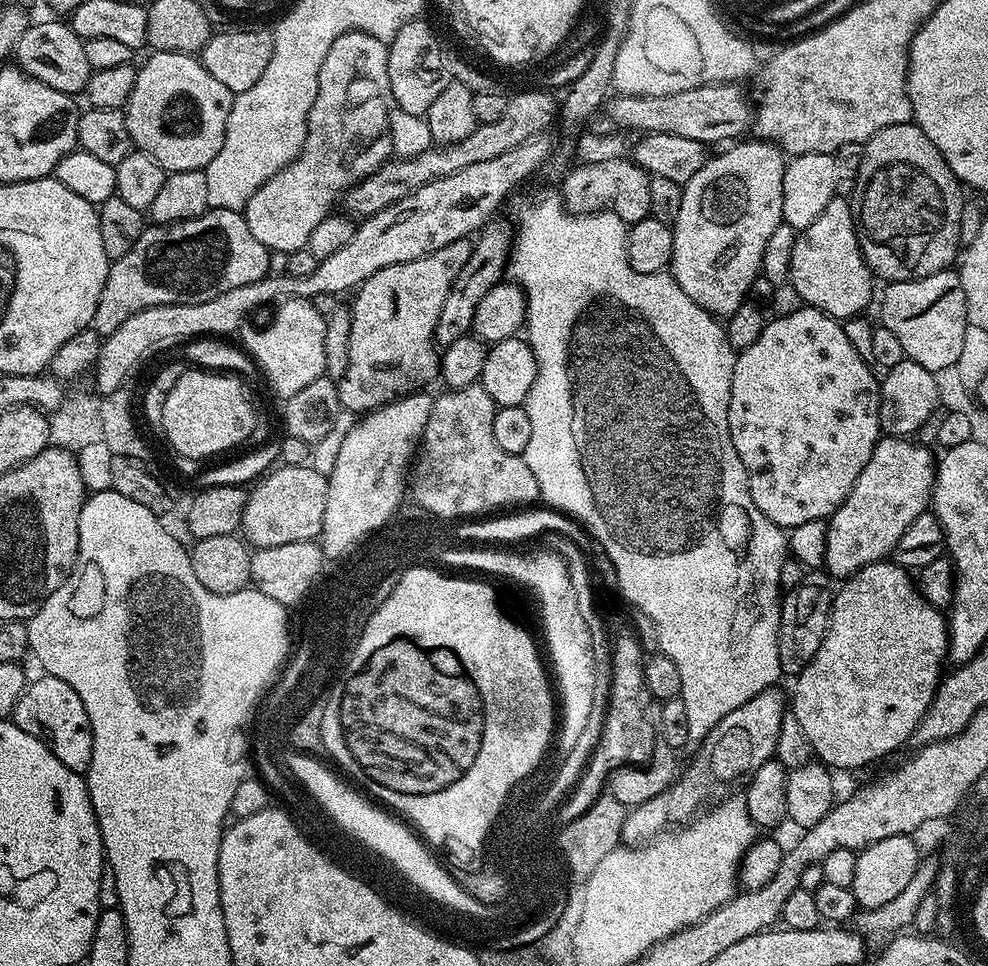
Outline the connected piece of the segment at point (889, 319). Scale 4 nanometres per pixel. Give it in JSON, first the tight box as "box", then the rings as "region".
{"box":[880,270,968,374],"region":[[[945,270],[938,274],[930,274],[917,280],[893,280],[887,285],[884,297],[880,300],[880,316],[882,327],[891,330],[898,337],[907,359],[918,362],[918,366],[926,366],[926,370],[937,374],[955,369],[958,354],[962,354],[962,337],[968,329],[966,318],[966,294],[962,294],[962,282],[955,271]]]}

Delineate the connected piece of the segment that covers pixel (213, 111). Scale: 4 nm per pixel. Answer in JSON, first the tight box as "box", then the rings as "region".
{"box":[123,51,234,173],"region":[[[153,51],[151,55],[144,65],[139,65],[134,90],[123,109],[132,143],[139,151],[150,154],[154,162],[164,167],[165,173],[201,171],[207,168],[208,163],[222,150],[234,94],[226,90],[226,86],[222,86],[222,82],[218,82],[214,74],[204,69],[204,65],[195,55],[158,51]]]}

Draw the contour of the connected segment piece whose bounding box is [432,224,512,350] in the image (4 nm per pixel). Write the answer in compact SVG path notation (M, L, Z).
M494 226L485 227L477 237L478 242L472 244L472 253L462 266L458 278L454 278L454 286L446 298L446 306L442 306L442 314L438 314L438 326L434 326L434 338L437 349L443 350L454 346L458 338L469 335L474 322L474 310L478 310L478 302L490 294L490 290L495 284L501 283L505 279L506 269L510 264L510 251L512 248L512 236L507 230Z

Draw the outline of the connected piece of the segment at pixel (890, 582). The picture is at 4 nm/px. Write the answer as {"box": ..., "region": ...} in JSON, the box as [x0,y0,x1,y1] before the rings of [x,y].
{"box":[790,559,948,769],"region":[[[883,559],[879,560],[877,564],[871,564],[858,570],[853,576],[847,577],[841,583],[844,585],[840,589],[838,587],[835,589],[832,597],[832,613],[828,616],[828,629],[822,638],[822,646],[818,646],[818,654],[814,654],[814,658],[810,658],[810,662],[801,670],[800,675],[795,677],[796,689],[793,690],[792,696],[790,692],[790,714],[794,718],[798,718],[798,723],[801,724],[802,730],[806,733],[815,759],[829,769],[864,768],[867,764],[872,764],[875,760],[880,760],[883,756],[898,751],[903,744],[907,745],[911,741],[922,714],[926,714],[937,686],[940,685],[948,655],[948,622],[945,613],[934,607],[921,594],[917,581],[913,577],[911,580],[908,576],[911,576],[909,569],[899,568],[897,564]]]}

